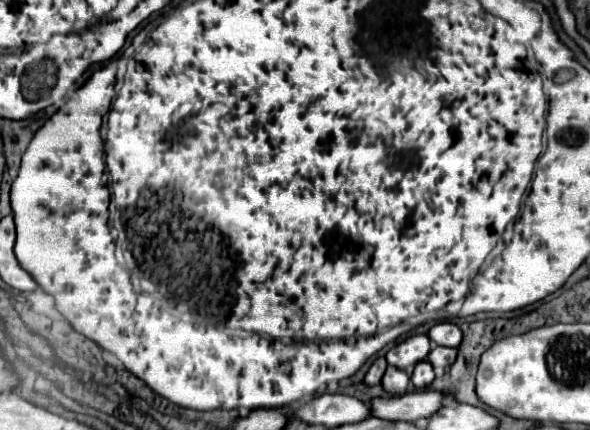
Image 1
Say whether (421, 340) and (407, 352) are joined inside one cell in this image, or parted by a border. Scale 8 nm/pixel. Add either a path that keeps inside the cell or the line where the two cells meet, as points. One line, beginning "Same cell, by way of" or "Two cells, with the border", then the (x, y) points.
Same cell, by way of (420, 353)

